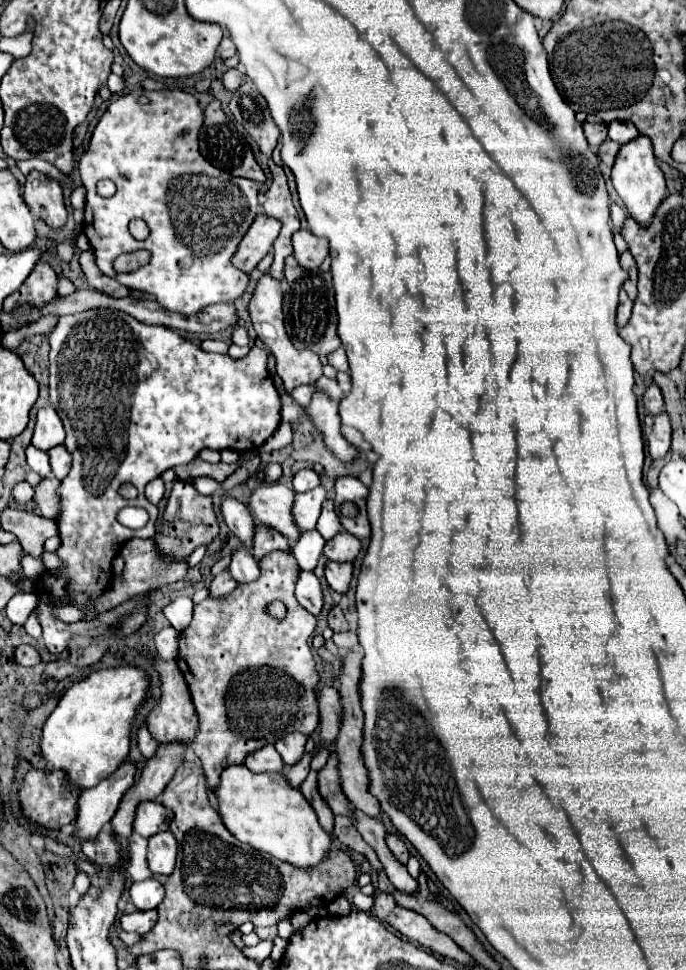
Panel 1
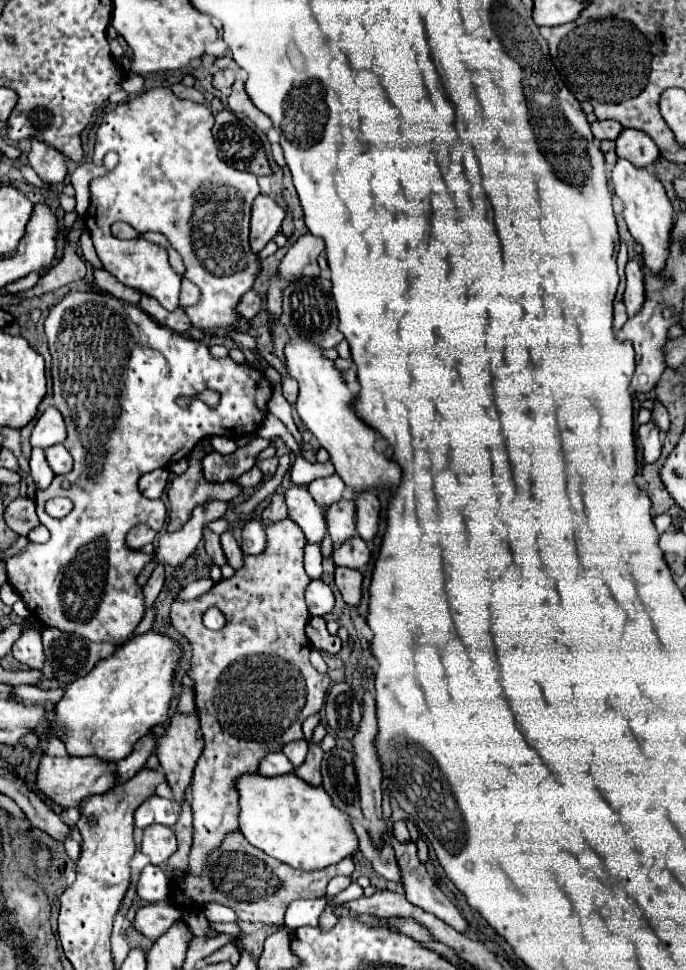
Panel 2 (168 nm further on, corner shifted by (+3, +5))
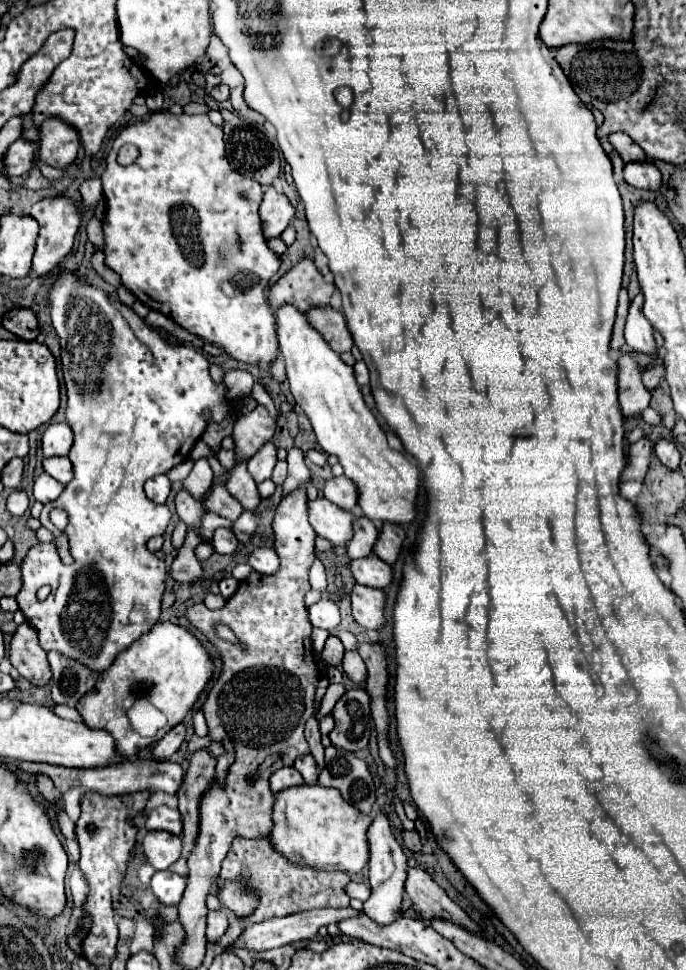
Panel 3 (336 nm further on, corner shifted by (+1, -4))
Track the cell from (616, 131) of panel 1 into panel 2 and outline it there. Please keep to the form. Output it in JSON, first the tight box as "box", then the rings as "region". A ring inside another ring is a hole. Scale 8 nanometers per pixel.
{"box":[616,128,660,166],"region":[[[624,128],[620,138],[616,138],[616,154],[630,160],[634,166],[650,166],[660,156],[652,138],[632,128]]]}

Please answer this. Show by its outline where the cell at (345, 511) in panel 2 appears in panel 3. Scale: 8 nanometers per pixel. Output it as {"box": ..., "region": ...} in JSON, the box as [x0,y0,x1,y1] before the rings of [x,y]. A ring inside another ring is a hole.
{"box":[348,517,378,559],"region":[[[366,517],[354,523],[354,537],[348,543],[350,559],[362,559],[374,553],[374,543],[378,539],[378,525]]]}

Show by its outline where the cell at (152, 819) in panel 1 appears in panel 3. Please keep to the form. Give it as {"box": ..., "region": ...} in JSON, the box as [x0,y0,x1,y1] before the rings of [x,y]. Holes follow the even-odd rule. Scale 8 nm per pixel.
{"box":[146,805,182,835],"region":[[[160,805],[150,811],[146,819],[148,831],[170,831],[174,835],[182,833],[182,815],[178,809],[170,809],[168,805]]]}

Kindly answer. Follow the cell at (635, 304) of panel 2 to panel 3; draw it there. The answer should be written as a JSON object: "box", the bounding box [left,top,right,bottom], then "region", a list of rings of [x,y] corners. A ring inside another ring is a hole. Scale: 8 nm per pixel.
{"box":[626,293,658,359],"region":[[[642,293],[634,297],[626,321],[626,345],[636,351],[650,355],[652,359],[658,359],[658,347],[652,337],[652,325],[642,313]]]}

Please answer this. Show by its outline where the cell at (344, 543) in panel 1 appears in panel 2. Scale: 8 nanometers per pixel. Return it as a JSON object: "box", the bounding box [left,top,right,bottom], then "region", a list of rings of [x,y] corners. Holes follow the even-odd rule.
{"box":[332,536,370,570],"region":[[[360,536],[350,538],[348,542],[342,542],[332,550],[332,558],[336,566],[348,566],[354,570],[364,570],[370,560],[370,550],[366,542]]]}

